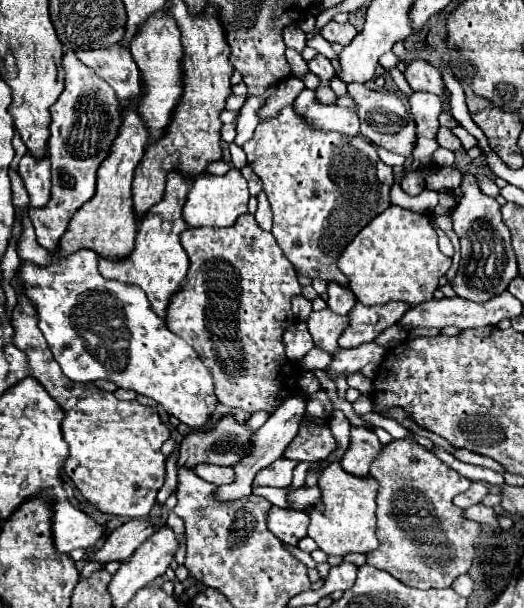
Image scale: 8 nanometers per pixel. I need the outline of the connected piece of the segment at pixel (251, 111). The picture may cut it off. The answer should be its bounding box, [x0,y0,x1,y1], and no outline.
[234,86,277,147]

